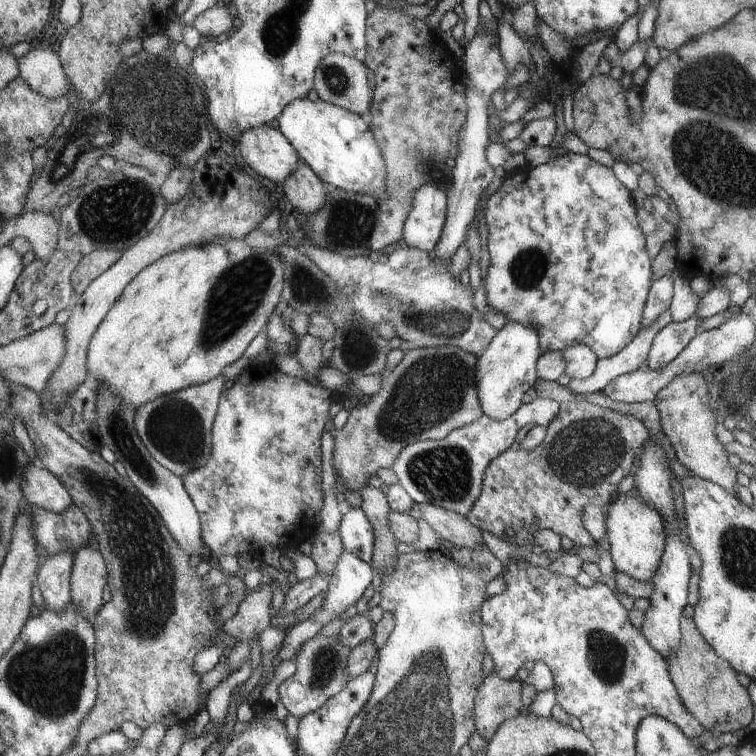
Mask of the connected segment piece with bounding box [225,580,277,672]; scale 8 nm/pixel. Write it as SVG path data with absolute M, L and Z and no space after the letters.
M271 580L267 586L259 586L257 590L251 590L247 598L241 602L237 616L227 620L227 630L231 636L239 640L237 648L233 648L229 656L229 664L233 672L237 672L243 662L251 656L251 636L263 634L271 624L271 602L275 596L275 580Z

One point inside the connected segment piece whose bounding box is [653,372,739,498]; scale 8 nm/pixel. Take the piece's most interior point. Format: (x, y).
(689, 423)

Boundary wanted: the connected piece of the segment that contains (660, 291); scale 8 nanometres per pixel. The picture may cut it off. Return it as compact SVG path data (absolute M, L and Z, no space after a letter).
M667 274L657 278L649 288L649 298L643 310L643 330L649 328L665 310L669 310L671 302L673 302L673 280L671 274Z

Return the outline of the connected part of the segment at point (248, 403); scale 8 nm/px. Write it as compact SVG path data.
M249 366L235 378L235 386L223 392L213 428L213 456L205 468L183 476L201 512L205 544L215 556L245 552L259 560L263 548L269 544L293 548L317 536L315 514L323 506L321 438L329 422L329 404L329 388L315 386L307 378L281 376L275 366Z

